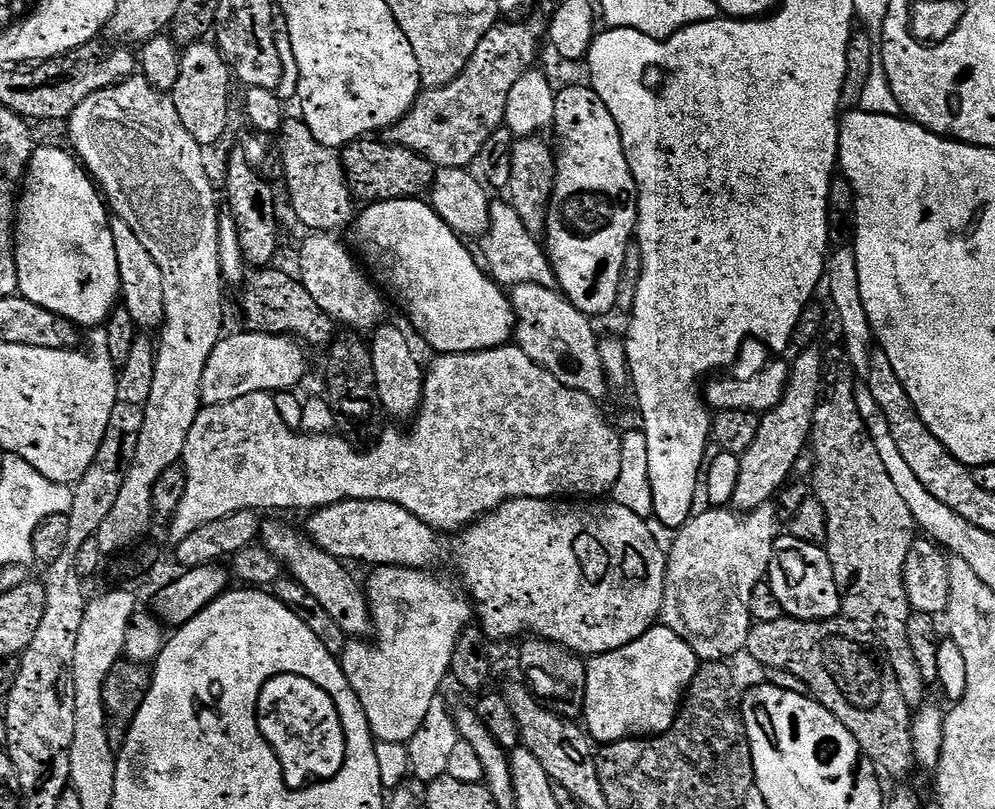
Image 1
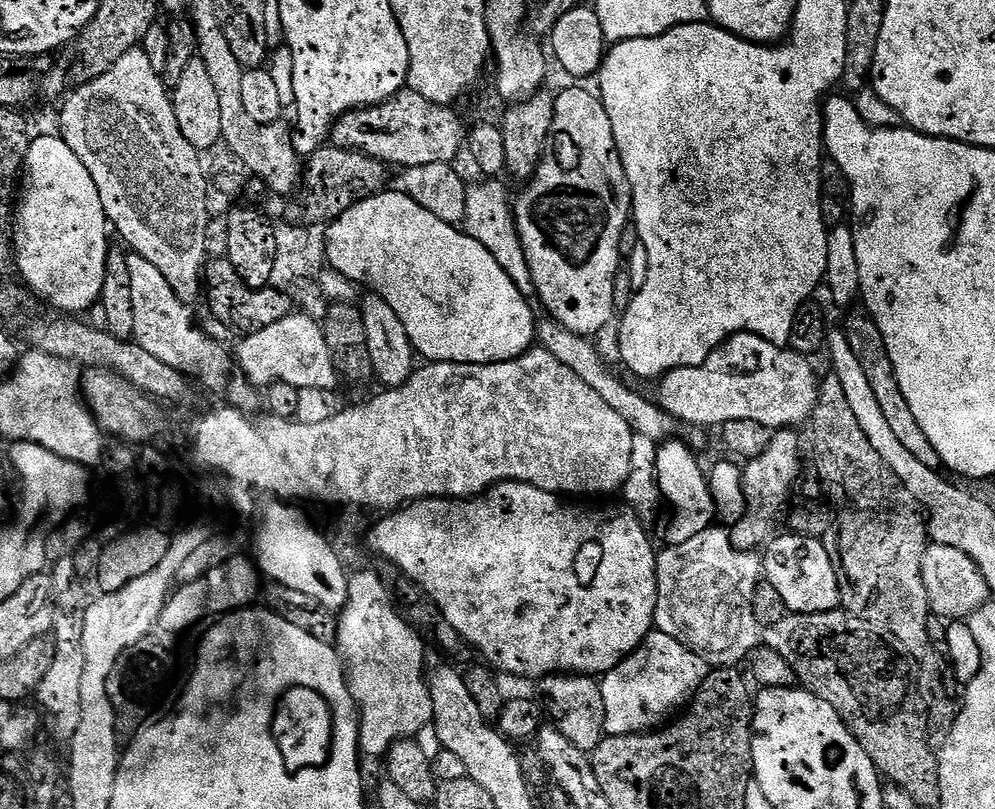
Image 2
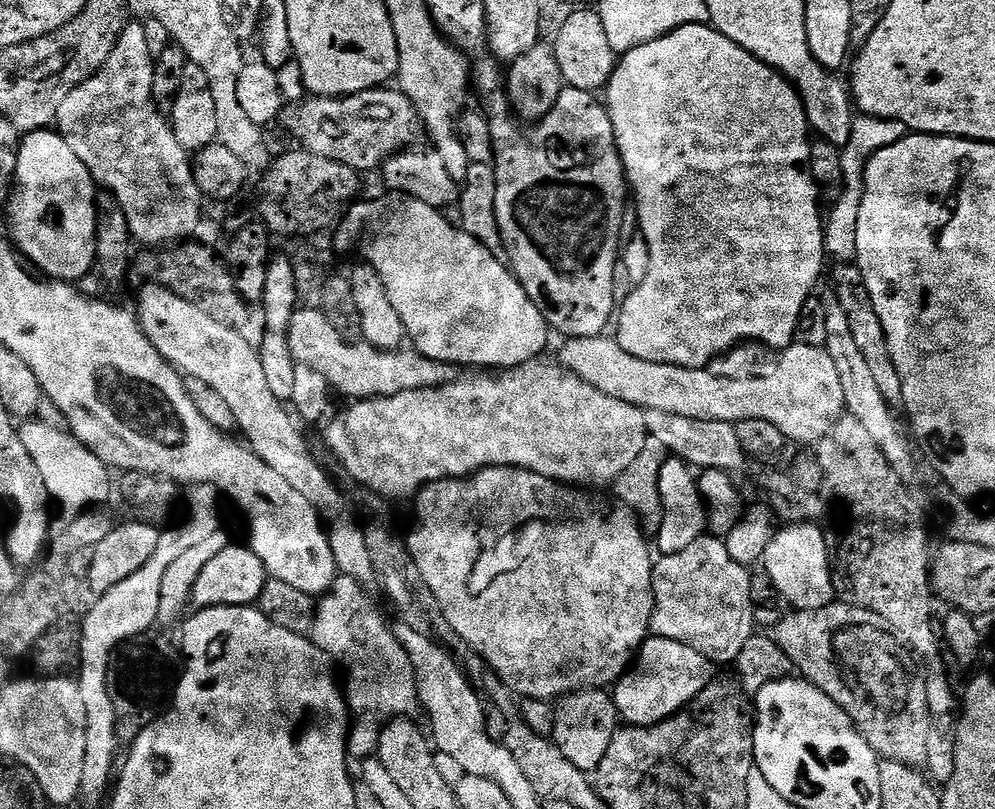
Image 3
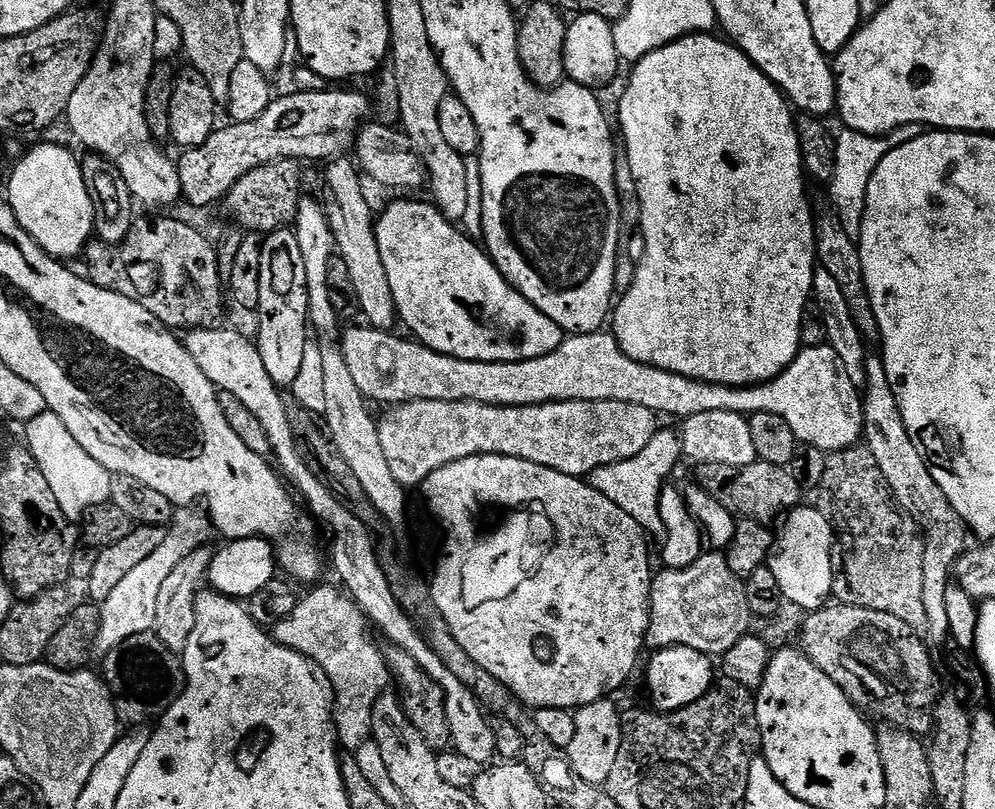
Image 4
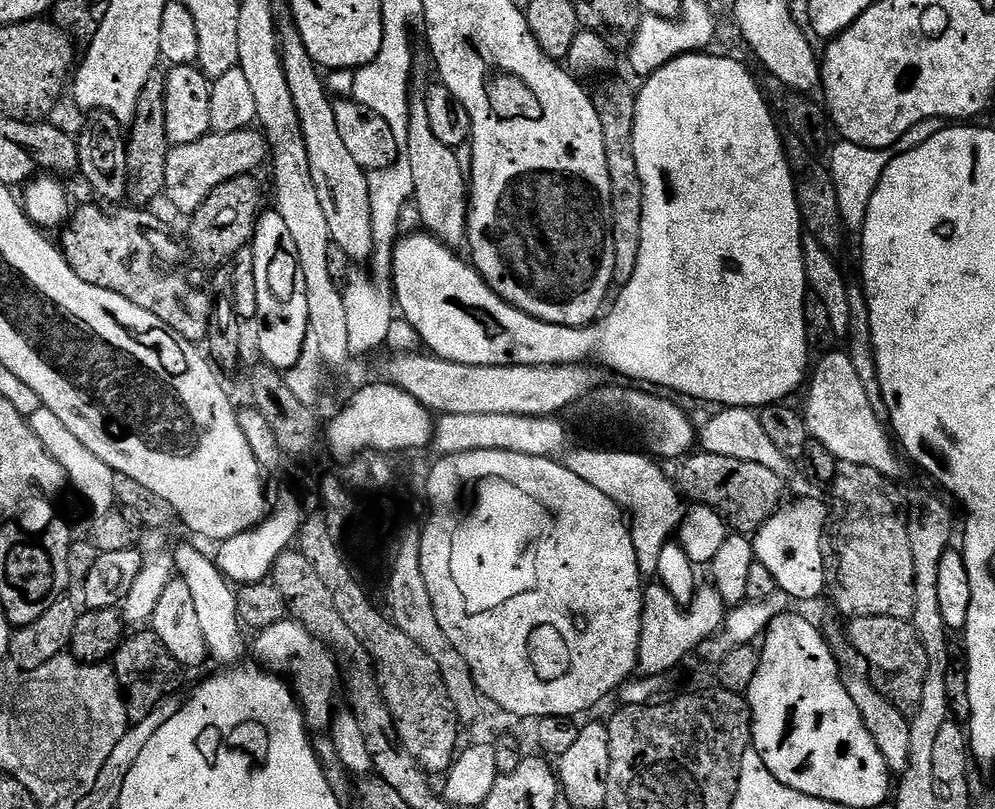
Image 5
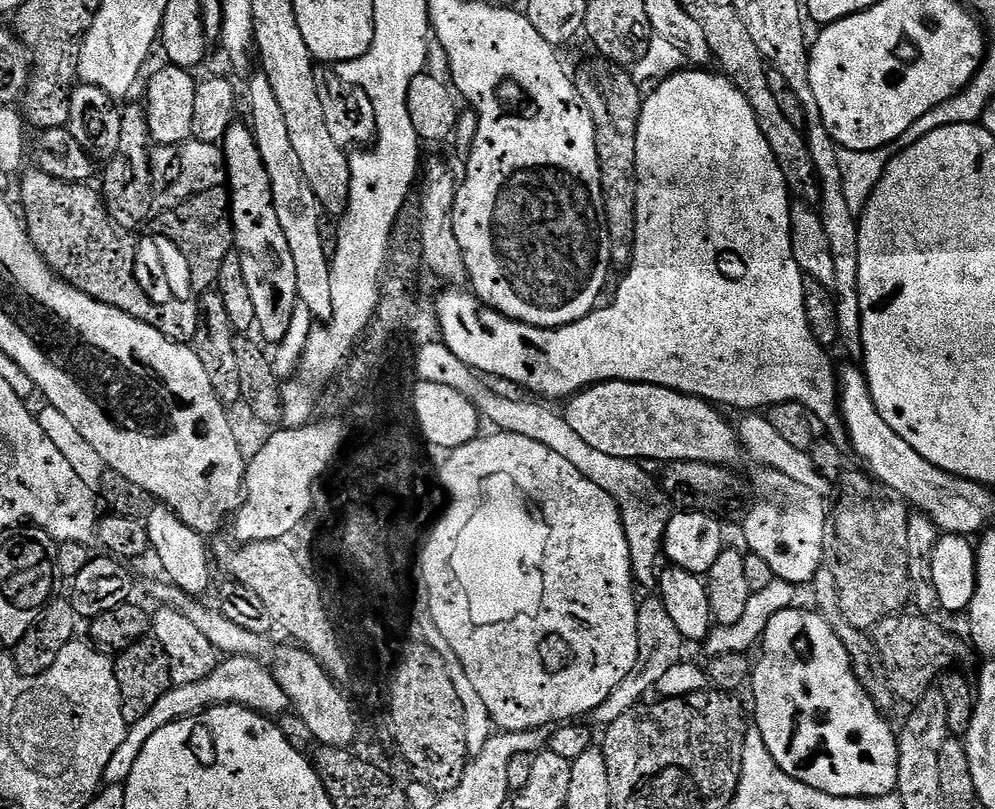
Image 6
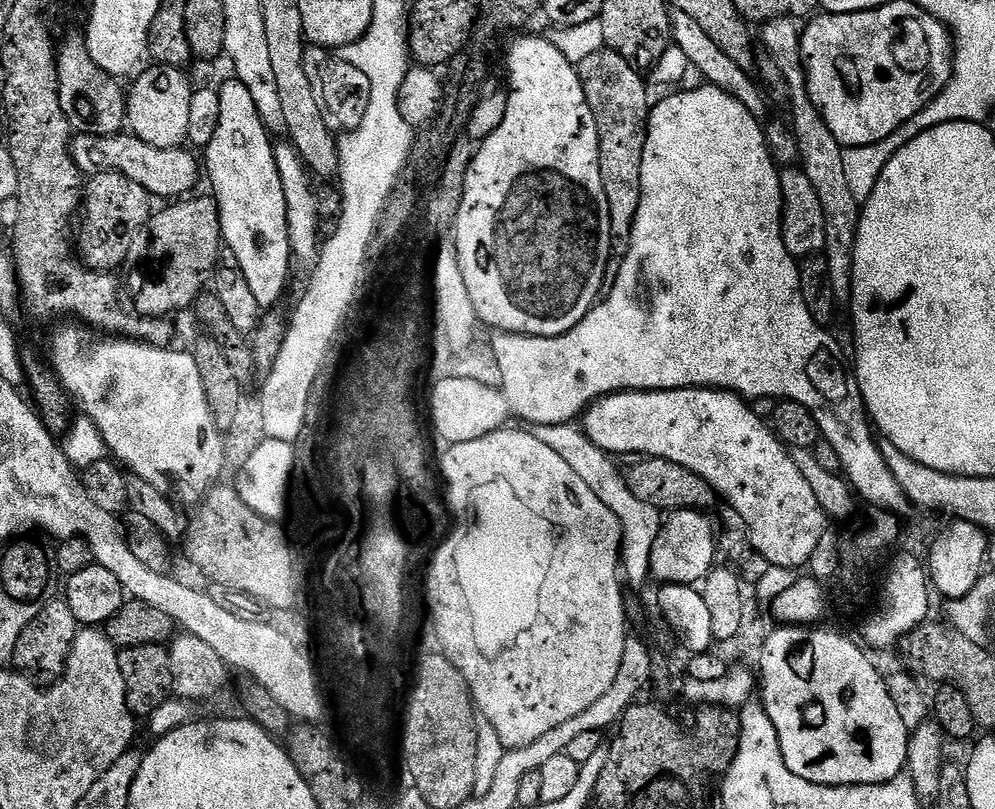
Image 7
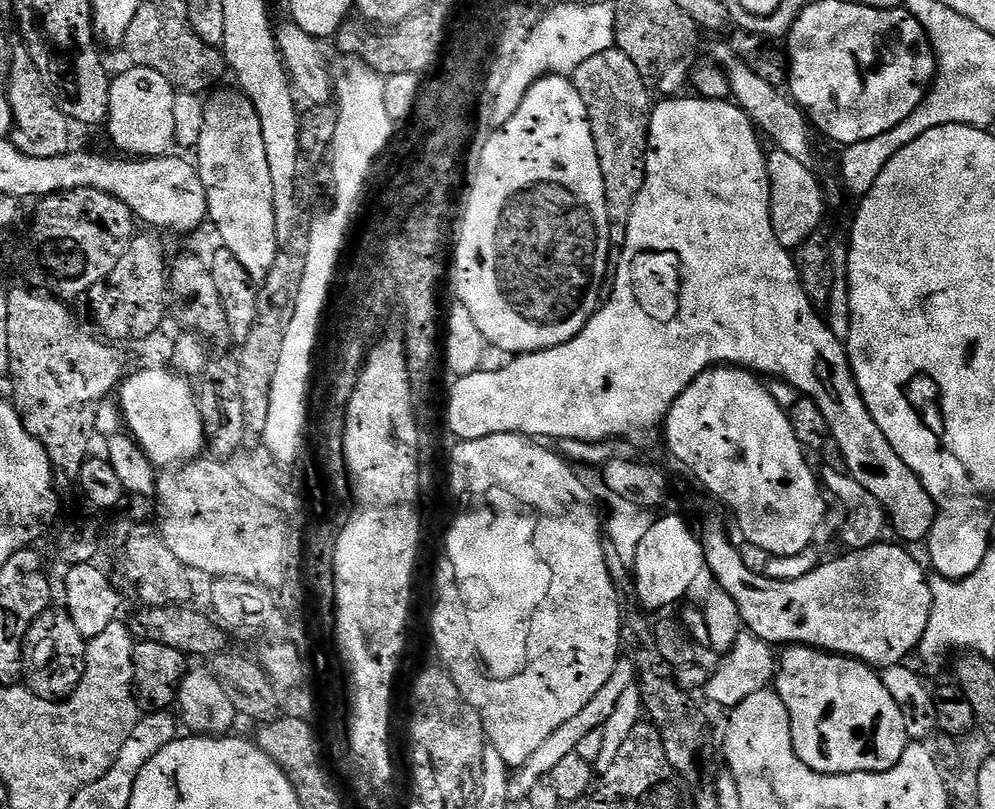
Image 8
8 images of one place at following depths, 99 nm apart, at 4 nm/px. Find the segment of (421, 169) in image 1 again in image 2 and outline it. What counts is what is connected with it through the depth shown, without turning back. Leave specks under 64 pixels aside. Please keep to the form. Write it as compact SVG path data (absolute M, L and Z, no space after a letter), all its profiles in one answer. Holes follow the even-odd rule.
M335 146L319 148L307 157L302 187L298 192L300 209L295 219L304 226L324 226L337 220L346 210L350 210L350 206L385 191L389 187L388 172L389 165L361 152Z

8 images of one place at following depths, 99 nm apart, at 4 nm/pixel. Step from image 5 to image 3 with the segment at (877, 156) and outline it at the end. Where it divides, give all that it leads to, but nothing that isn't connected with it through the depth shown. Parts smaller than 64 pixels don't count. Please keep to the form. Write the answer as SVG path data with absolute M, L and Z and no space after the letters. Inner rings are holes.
M857 115L852 121L852 131L846 137L840 157L842 158L842 174L844 175L844 189L842 198L831 205L824 225L824 250L829 257L833 256L836 264L851 264L855 261L858 250L858 210L862 206L864 193L864 167L868 159L878 150L898 142L903 136L909 135L910 130L897 120L883 120L877 116Z

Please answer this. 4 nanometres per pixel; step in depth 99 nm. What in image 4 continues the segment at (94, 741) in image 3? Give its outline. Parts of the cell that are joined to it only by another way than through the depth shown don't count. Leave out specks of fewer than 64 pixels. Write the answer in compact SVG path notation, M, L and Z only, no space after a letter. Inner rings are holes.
M192 506L177 507L170 527L164 533L164 541L150 558L145 558L139 566L134 566L122 582L118 582L114 594L102 602L100 608L100 633L96 639L95 651L106 654L111 648L117 648L126 638L134 638L134 634L151 632L156 627L154 613L158 607L158 594L162 591L162 585L166 578L182 558L194 554L194 550L205 547L208 539L214 536L212 521L203 511L195 512L197 509Z

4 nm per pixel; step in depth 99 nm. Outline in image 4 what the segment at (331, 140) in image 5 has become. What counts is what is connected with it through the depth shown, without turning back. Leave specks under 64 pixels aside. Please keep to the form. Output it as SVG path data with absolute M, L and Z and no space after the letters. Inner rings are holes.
M337 158L325 168L328 169L324 172L324 184L332 195L333 206L336 207L327 209L328 225L336 243L335 251L350 270L350 282L354 286L359 315L364 315L368 319L365 321L371 327L381 330L395 329L395 324L398 324L398 313L394 302L394 290L390 290L386 266L382 266L382 254L378 254L376 220L374 212L372 216L371 206L368 205L368 196L364 193L365 181L357 165L348 158Z

